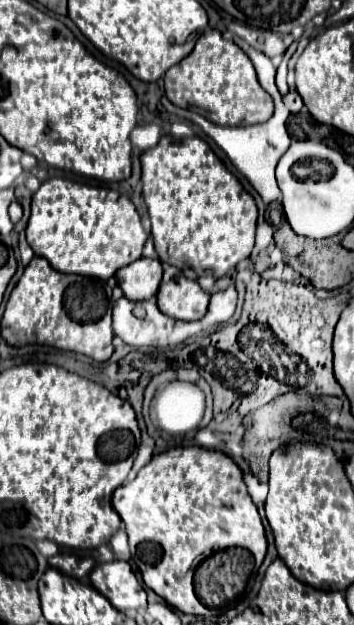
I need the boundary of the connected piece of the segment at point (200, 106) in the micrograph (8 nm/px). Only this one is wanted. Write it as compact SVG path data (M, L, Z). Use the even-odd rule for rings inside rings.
M206 29L206 33L202 33L202 37L198 39L198 45L194 47L194 51L188 57L184 57L178 65L174 65L170 71L166 71L164 85L166 85L166 97L174 105L200 113L202 117L210 119L216 125L256 125L270 119L274 111L272 97L260 87L256 79L256 71L250 59L246 57L246 53L232 41L226 41L222 33L216 29Z

